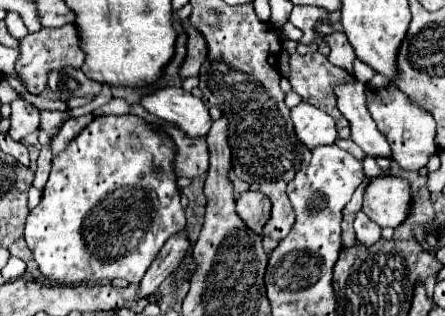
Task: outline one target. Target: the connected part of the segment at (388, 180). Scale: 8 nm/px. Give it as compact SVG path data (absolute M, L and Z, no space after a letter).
M384 175L374 177L364 189L362 211L380 227L398 227L408 213L410 185L406 179Z

